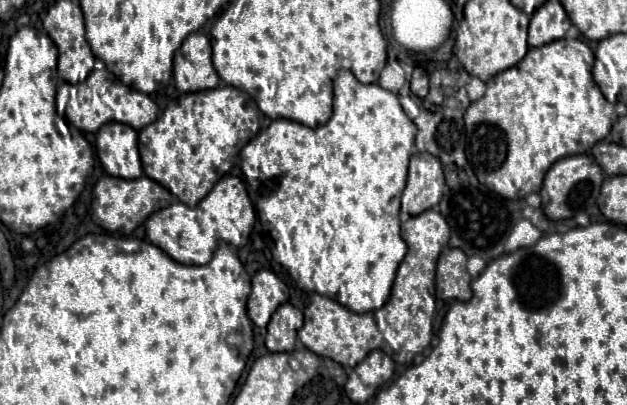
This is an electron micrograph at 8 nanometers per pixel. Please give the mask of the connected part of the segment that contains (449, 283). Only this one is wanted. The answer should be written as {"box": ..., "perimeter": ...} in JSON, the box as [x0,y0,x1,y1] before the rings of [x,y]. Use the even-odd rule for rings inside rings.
{"box":[436,248,472,300],"perimeter":[[[448,248],[438,258],[436,268],[436,296],[440,300],[468,300],[472,298],[470,274],[466,270],[466,254],[458,248]]]}

